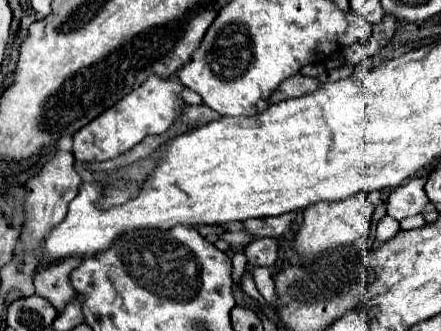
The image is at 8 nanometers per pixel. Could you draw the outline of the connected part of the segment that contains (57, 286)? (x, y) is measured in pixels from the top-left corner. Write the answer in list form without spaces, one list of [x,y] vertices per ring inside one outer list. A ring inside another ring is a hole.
[[[65,259],[61,263],[49,265],[45,271],[35,275],[35,293],[39,297],[49,299],[49,303],[57,309],[63,311],[63,307],[75,299],[73,285],[69,283],[71,271],[81,263],[81,259]]]

